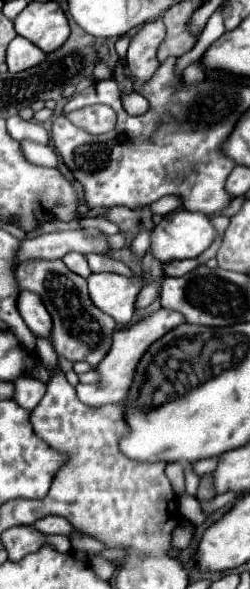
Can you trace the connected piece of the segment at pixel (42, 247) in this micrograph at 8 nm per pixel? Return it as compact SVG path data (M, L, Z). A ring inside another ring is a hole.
M57 231L39 233L33 239L25 239L21 245L21 261L27 259L61 259L71 251L79 253L105 253L107 245L101 239L85 239L81 231Z

